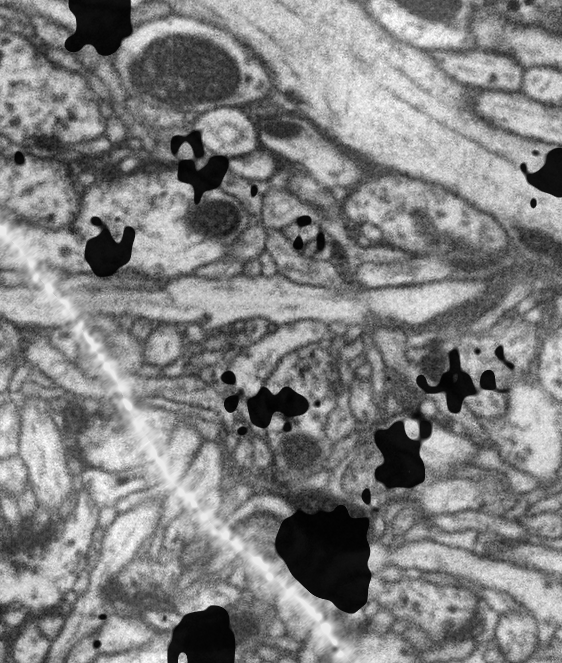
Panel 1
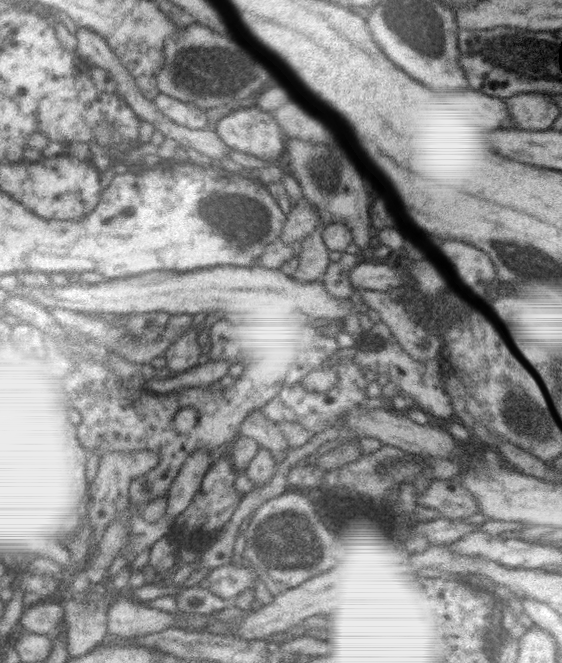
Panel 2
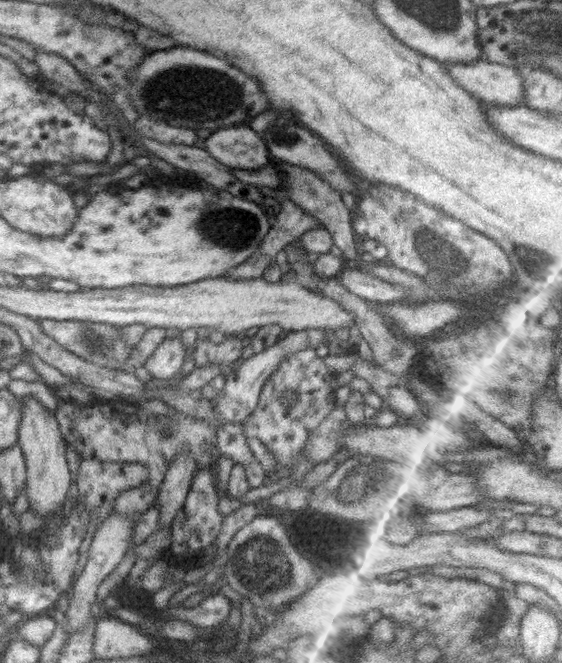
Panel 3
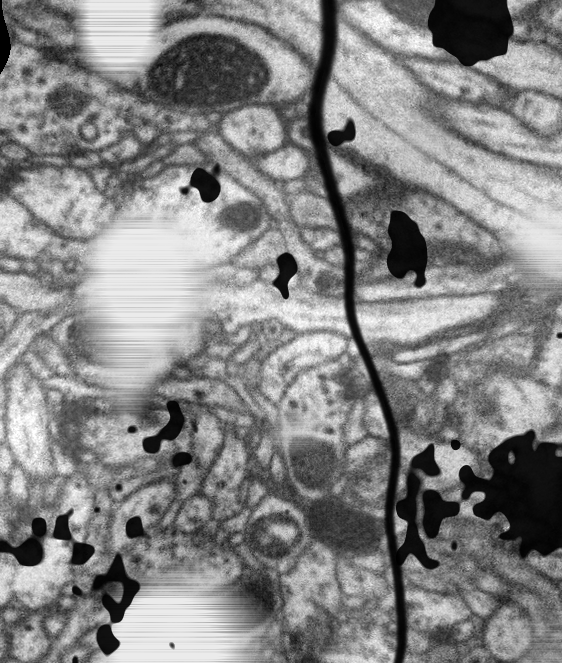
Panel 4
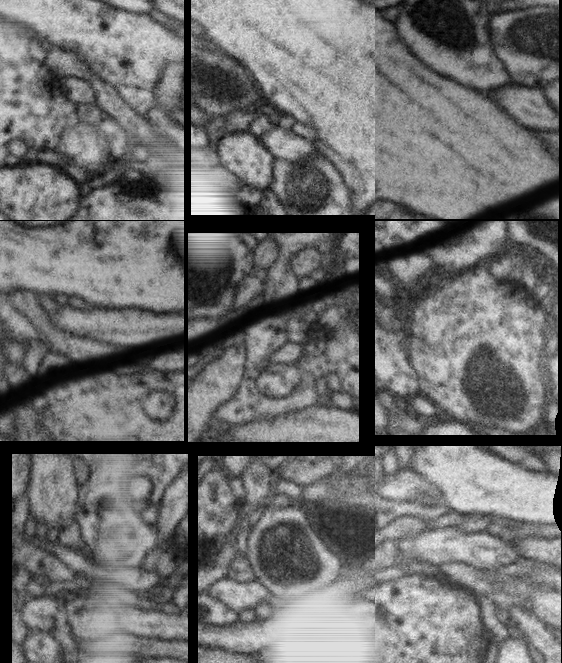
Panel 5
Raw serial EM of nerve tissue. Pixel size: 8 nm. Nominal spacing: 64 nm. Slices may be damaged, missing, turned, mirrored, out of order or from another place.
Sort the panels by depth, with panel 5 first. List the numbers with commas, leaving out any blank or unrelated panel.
5, 2, 3, 1, 4

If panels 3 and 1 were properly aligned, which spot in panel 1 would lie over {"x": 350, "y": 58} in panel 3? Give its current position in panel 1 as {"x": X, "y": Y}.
{"x": 348, "y": 53}

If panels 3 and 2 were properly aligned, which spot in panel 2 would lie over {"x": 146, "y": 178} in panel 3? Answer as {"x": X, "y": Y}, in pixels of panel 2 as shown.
{"x": 161, "y": 160}

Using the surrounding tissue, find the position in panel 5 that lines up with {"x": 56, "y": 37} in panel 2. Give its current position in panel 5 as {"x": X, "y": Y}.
{"x": 24, "y": 50}

